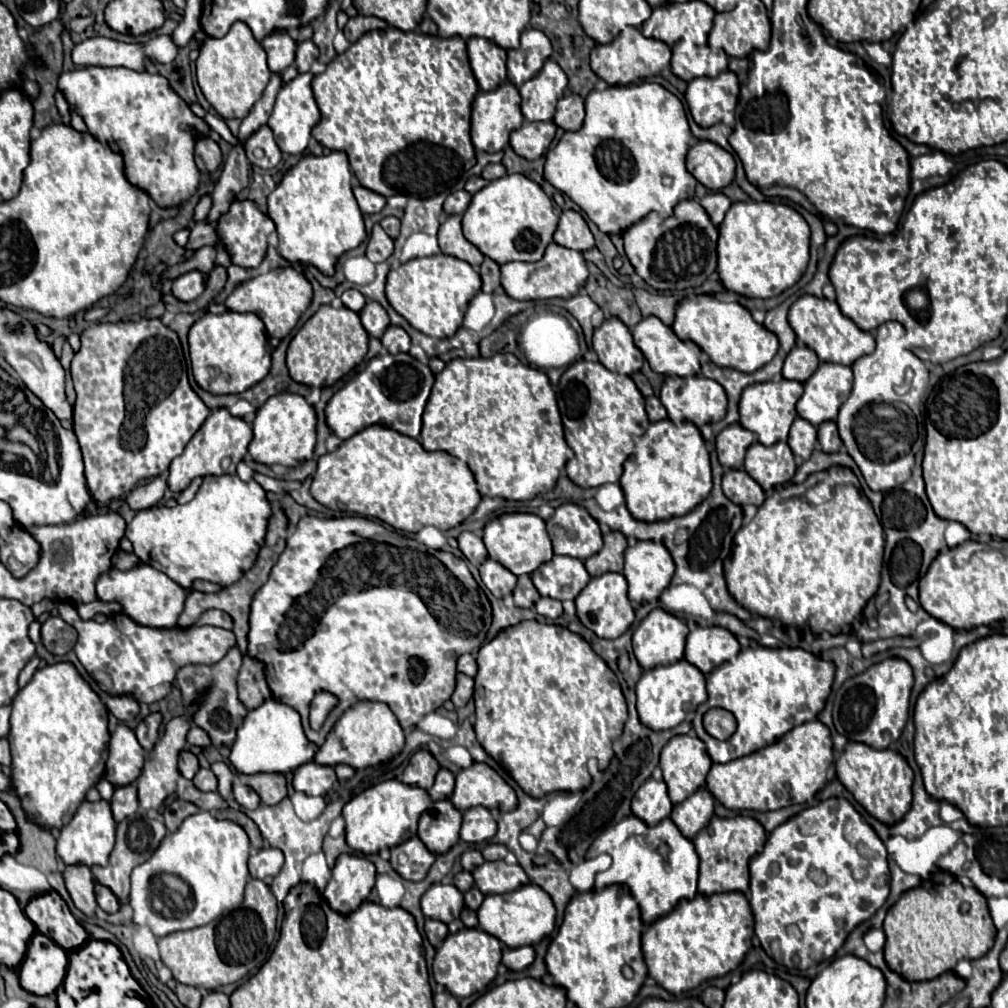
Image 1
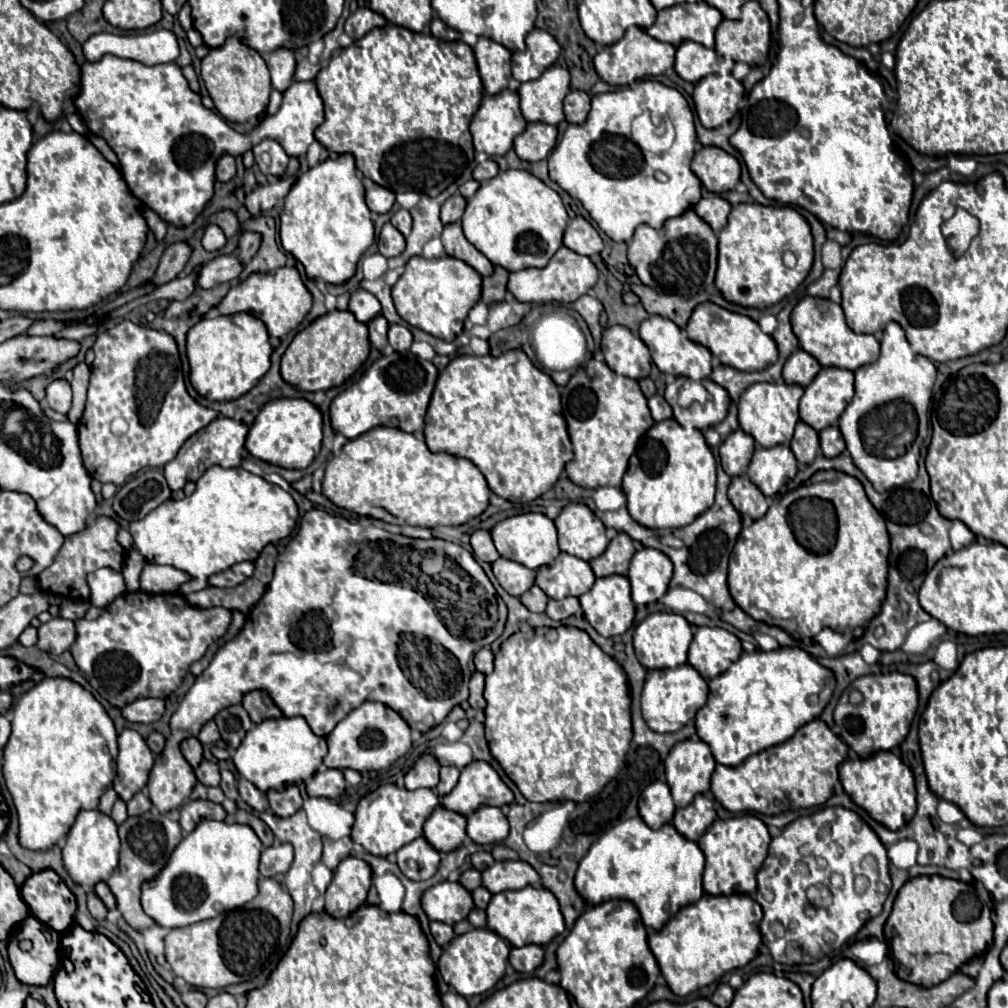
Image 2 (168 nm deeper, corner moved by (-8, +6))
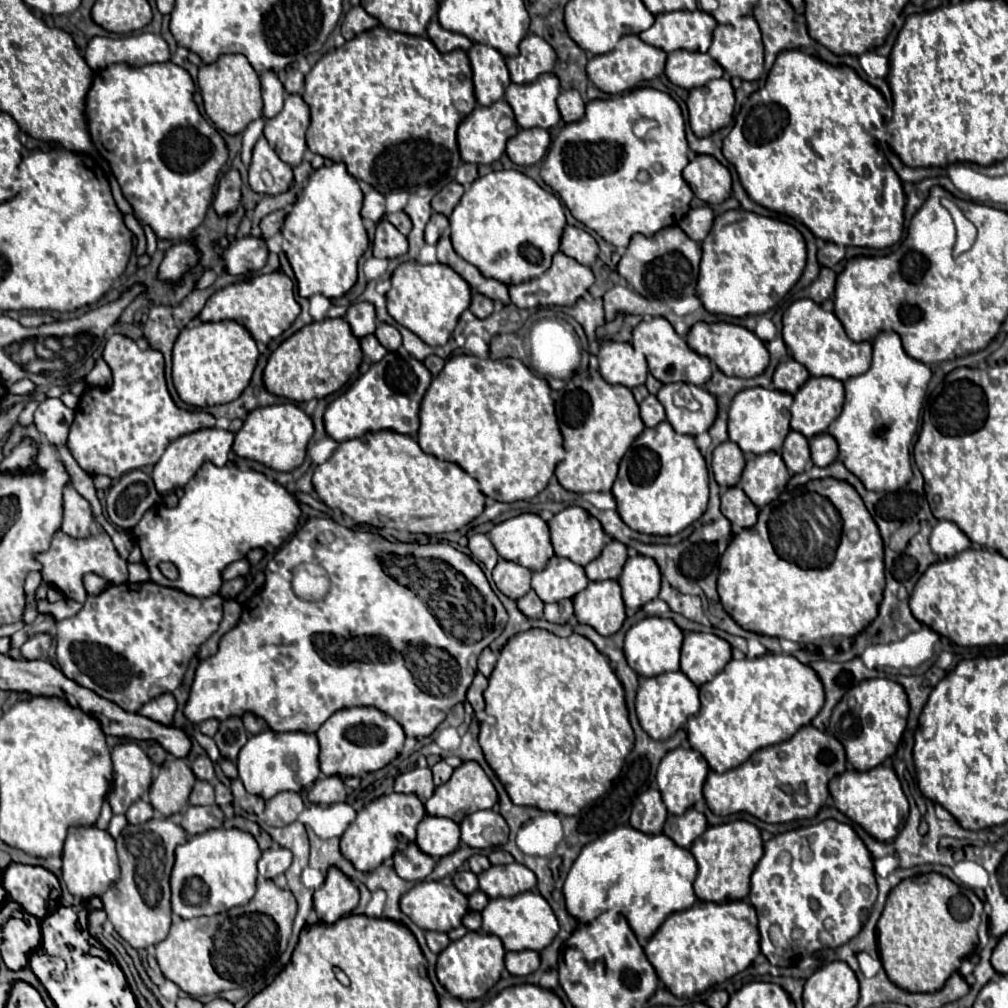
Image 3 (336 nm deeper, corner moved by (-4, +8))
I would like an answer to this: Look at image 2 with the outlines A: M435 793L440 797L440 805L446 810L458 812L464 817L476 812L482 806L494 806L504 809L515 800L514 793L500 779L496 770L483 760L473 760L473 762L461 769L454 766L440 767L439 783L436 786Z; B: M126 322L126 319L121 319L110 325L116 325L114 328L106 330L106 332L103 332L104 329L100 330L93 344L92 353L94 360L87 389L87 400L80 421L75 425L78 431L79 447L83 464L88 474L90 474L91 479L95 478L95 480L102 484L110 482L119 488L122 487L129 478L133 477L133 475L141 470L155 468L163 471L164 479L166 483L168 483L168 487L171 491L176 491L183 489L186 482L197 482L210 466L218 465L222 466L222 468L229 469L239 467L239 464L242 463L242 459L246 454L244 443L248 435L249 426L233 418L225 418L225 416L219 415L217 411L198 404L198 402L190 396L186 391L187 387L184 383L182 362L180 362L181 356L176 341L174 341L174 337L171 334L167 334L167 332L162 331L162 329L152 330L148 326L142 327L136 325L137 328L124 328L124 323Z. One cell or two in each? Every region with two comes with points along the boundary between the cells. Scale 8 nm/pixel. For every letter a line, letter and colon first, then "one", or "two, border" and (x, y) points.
A: two, border (461, 769), (455, 784), (440, 798)
B: two, border (219, 417), (198, 429), (179, 448), (163, 469)

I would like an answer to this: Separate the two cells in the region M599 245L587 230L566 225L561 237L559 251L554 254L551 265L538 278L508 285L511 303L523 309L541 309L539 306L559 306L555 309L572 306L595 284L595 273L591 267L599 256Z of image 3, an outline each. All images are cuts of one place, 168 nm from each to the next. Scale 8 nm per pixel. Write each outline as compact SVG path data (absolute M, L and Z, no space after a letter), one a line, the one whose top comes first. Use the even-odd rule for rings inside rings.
M573 225L564 227L559 251L574 258L574 261L592 267L599 256L598 247L595 238L587 230Z
M558 251L552 257L550 268L546 272L527 282L508 285L508 293L511 303L518 308L534 310L541 309L539 306L559 306L555 309L562 309L576 303L594 284L595 273L591 267L580 264L580 262L574 261L574 258Z

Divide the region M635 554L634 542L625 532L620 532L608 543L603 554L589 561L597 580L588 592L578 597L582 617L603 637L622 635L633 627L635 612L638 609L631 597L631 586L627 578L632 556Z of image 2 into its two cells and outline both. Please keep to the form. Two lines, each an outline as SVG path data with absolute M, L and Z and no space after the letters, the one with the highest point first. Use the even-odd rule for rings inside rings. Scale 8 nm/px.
M620 532L609 541L604 553L589 563L596 578L613 576L613 574L627 576L630 560L634 554L634 542L625 532Z
M613 574L597 578L588 592L578 597L582 617L603 637L622 635L633 627L635 612L638 609L631 597L631 586L627 576Z

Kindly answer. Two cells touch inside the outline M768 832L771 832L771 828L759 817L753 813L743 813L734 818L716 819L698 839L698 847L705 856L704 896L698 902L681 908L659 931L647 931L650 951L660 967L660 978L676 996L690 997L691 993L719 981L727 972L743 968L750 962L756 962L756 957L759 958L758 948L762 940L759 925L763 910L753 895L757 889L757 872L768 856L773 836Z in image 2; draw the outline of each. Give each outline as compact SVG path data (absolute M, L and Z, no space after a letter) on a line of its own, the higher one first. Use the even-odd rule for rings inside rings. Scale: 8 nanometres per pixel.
M753 813L738 814L734 818L722 820L716 819L697 841L698 847L705 856L704 893L712 896L755 895L757 872L768 856L773 836L768 832L771 832L771 828Z
M704 894L698 902L681 908L659 931L647 931L648 944L658 961L663 982L680 997L719 981L727 972L747 966L759 958L760 921L763 910L753 895Z

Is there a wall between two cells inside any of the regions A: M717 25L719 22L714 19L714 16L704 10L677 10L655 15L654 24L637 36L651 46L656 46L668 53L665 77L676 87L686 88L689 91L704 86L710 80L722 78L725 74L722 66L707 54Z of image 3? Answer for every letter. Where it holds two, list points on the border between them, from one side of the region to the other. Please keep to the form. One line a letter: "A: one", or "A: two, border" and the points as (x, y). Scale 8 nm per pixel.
A: two, border (706, 53), (678, 48), (668, 54)

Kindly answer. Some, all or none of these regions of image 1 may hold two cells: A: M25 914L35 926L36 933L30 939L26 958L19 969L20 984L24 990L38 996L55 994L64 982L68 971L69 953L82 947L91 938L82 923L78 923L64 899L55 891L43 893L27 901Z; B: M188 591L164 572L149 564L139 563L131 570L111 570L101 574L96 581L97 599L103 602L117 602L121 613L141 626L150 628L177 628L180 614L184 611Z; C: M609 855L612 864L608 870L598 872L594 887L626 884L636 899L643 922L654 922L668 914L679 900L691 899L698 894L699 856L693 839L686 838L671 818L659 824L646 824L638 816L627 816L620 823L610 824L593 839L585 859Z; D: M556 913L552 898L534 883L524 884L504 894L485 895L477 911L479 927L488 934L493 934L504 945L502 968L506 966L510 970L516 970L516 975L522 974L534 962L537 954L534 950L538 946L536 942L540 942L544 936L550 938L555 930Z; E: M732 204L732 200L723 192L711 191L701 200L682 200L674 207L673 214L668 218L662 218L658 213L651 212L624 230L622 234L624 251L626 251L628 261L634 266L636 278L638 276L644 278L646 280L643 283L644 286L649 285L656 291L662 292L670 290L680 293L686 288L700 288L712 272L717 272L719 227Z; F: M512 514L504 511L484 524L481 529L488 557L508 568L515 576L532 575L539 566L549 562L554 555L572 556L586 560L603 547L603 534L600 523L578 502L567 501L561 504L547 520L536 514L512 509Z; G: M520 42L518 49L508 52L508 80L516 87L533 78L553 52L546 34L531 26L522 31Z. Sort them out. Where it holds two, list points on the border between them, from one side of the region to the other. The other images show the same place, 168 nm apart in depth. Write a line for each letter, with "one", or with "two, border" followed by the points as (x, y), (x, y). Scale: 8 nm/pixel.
A: two, border (36, 931), (53, 939), (68, 953)
B: one
C: one
D: two, border (504, 946), (513, 947), (525, 944), (535, 946)
E: two, border (698, 200), (709, 218), (718, 227)
F: two, border (545, 521), (546, 531), (554, 554)
G: one

